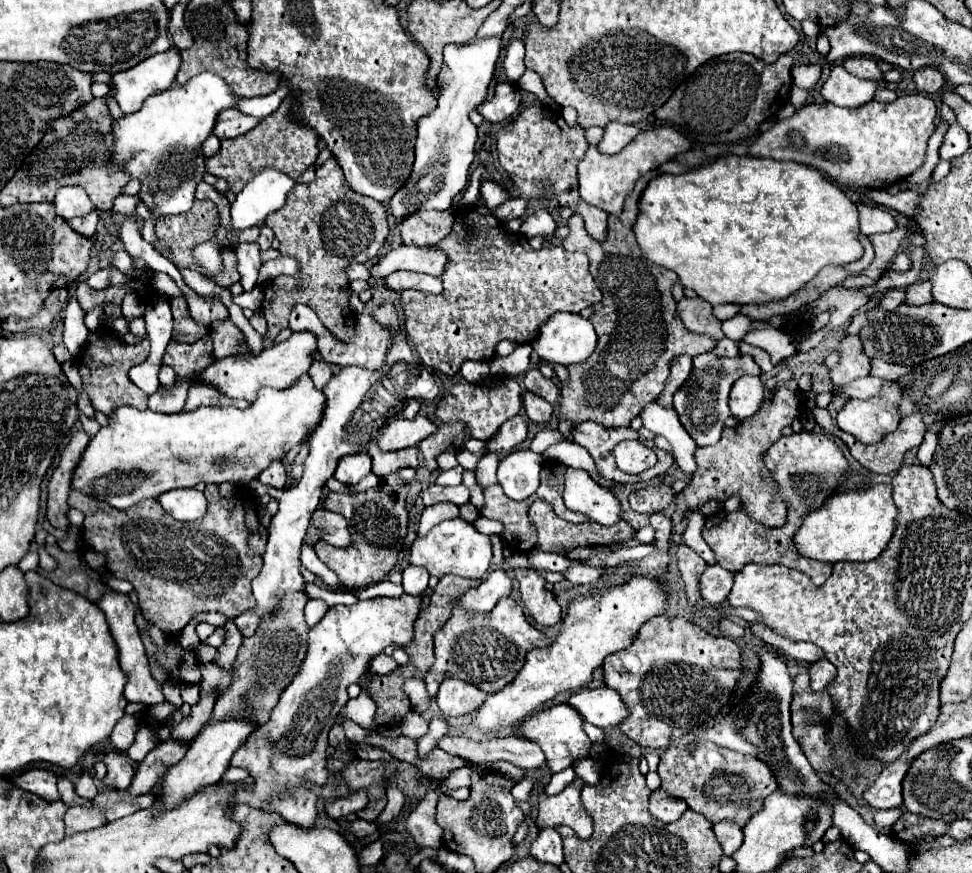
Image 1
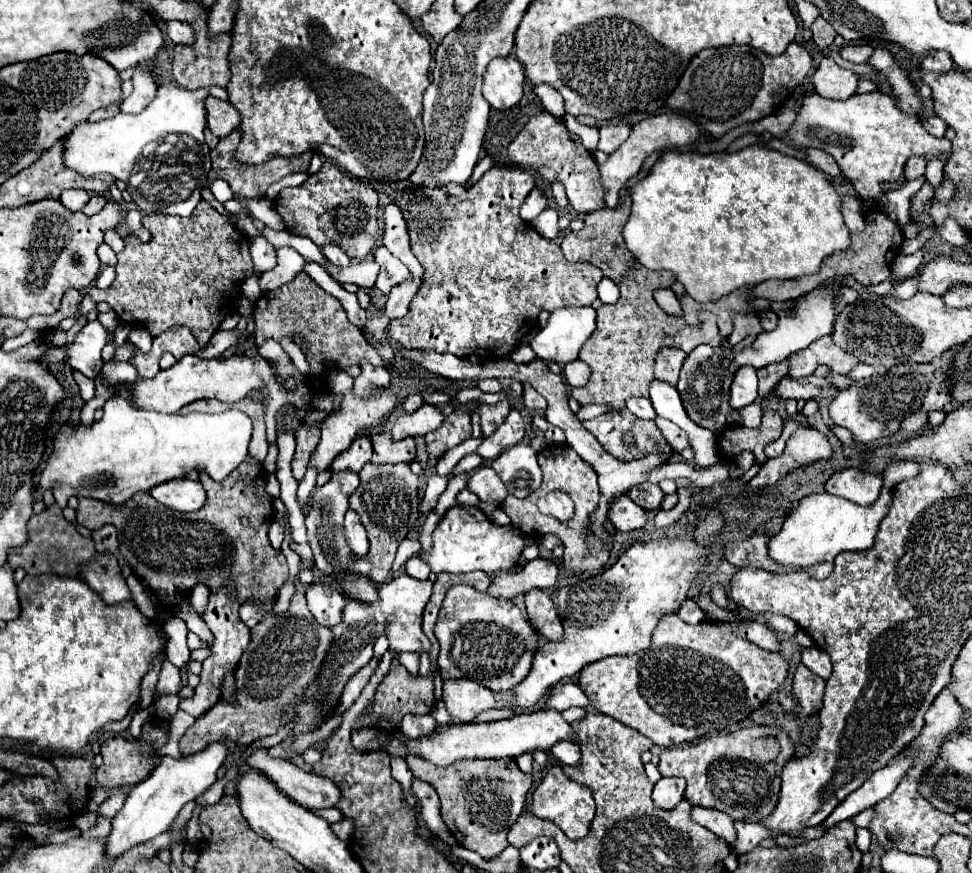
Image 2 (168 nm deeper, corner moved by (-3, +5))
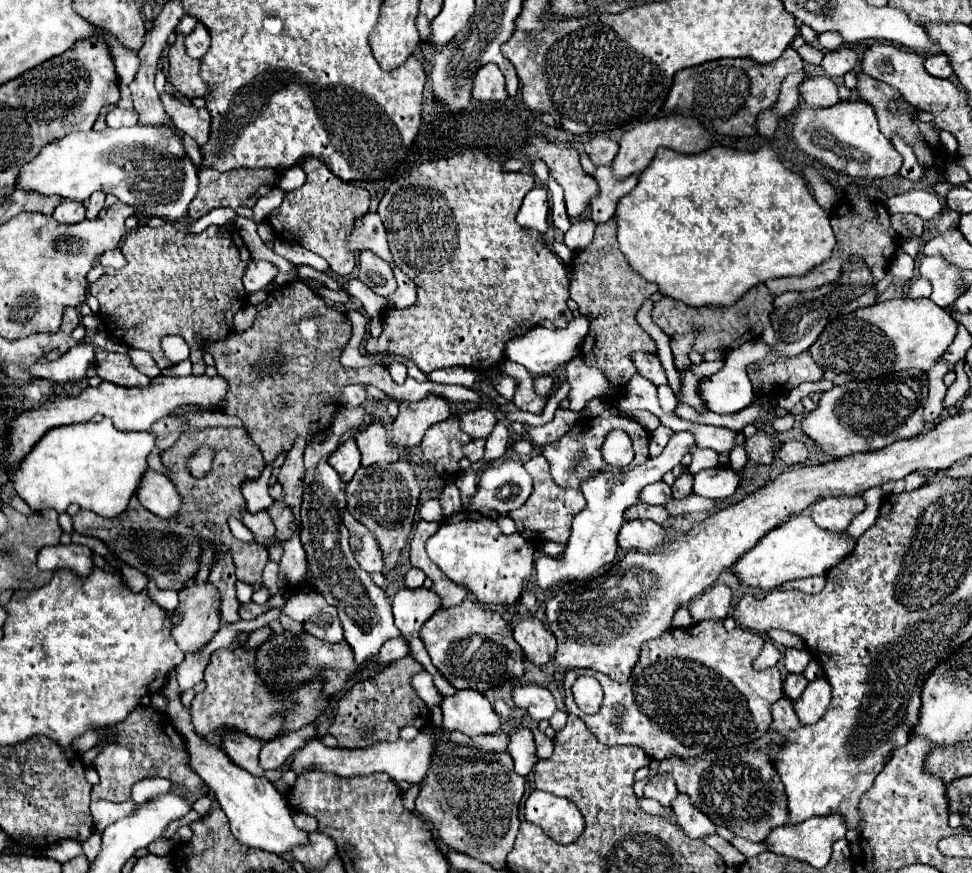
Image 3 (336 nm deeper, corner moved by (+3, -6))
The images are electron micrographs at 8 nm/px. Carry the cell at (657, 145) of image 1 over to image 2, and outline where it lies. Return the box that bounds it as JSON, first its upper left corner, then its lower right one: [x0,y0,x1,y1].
[599,111,701,207]

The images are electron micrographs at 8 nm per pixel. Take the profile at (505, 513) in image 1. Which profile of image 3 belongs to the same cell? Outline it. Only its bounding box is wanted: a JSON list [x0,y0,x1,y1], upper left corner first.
[509,454,585,544]

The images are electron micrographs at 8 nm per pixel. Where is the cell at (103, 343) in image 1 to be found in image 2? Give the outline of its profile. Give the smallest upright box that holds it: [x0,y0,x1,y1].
[129,325,151,351]

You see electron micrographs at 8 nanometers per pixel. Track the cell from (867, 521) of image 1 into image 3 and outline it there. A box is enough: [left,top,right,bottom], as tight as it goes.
[733,514,855,590]

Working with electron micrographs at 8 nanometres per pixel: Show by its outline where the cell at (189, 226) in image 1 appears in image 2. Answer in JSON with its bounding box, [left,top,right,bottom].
[87,201,253,347]

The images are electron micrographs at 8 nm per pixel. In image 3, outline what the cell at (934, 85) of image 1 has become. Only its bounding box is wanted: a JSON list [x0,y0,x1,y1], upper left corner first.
[925,54,953,78]

